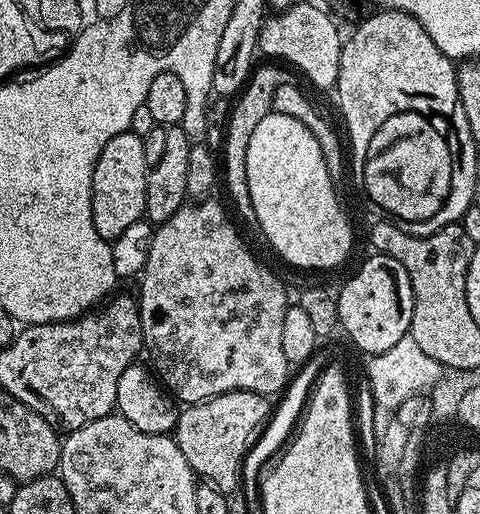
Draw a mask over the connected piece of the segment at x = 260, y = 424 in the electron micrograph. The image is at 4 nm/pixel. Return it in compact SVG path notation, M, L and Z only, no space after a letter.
M229 391L202 403L191 403L181 408L178 417L178 448L199 480L211 483L229 497L239 490L246 454L262 436L271 414L271 400L251 391Z

